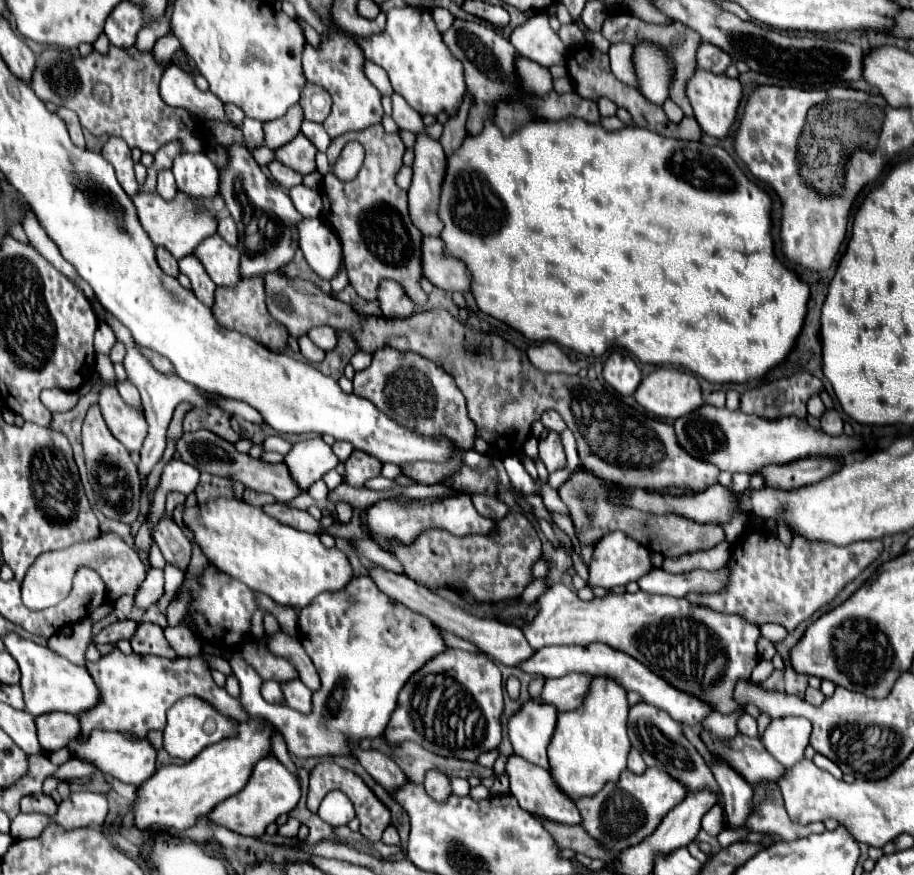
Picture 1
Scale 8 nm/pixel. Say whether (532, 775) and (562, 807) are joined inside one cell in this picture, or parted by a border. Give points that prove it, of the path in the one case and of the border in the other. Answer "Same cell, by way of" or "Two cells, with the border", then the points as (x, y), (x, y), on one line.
Same cell, by way of (547, 793)

